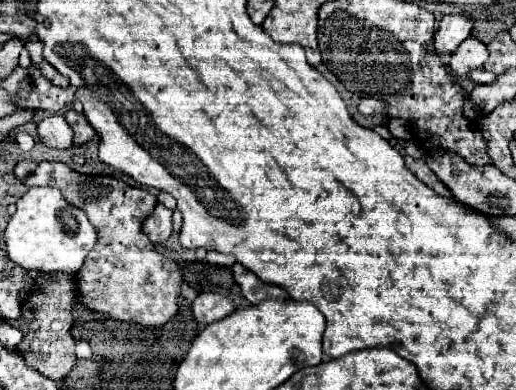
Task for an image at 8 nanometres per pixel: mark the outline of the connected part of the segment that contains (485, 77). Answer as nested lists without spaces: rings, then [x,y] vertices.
[[[483,68],[471,72],[471,80],[473,80],[475,84],[491,84],[491,82],[495,82],[495,78],[497,78],[497,74],[487,72],[487,70],[483,70]]]

